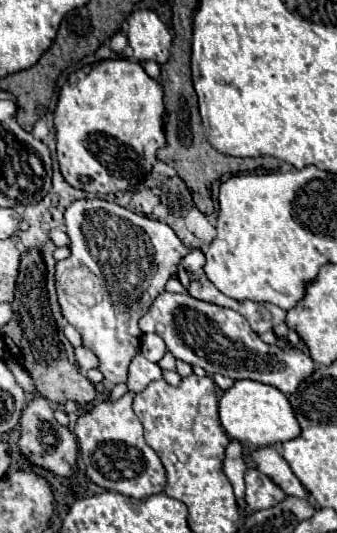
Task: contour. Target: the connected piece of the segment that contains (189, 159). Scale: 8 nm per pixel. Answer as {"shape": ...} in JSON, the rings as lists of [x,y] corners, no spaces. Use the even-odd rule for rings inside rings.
{"shape":[[[170,59],[161,65],[159,83],[163,85],[163,91],[165,91],[165,109],[167,109],[165,137],[167,137],[167,145],[163,149],[159,149],[157,159],[165,161],[167,165],[171,165],[177,171],[177,175],[189,187],[197,209],[205,215],[211,215],[213,213],[213,201],[209,201],[209,195],[211,195],[213,181],[225,173],[237,175],[241,171],[257,171],[261,167],[261,161],[259,159],[227,157],[223,153],[217,153],[209,143],[205,143],[207,141],[205,127],[203,127],[199,111],[197,111],[197,95],[193,89],[193,83],[191,83],[191,69],[189,69],[187,61]],[[227,163],[229,163],[229,169],[227,169]]]}

